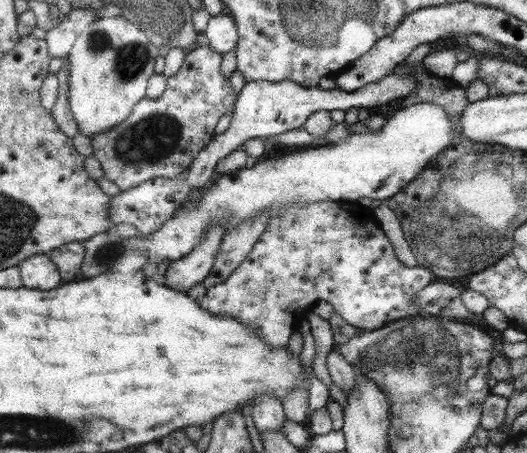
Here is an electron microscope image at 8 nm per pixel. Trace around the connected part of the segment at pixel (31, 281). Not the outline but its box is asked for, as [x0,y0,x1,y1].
[19,254,63,290]

